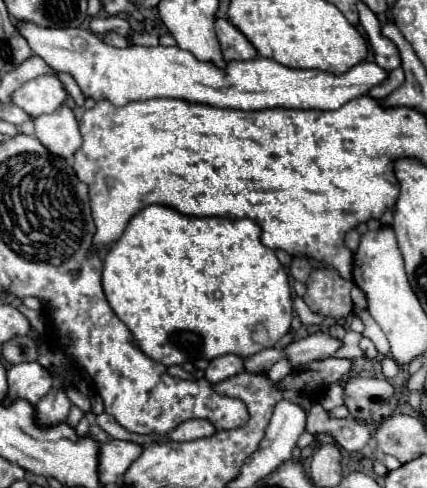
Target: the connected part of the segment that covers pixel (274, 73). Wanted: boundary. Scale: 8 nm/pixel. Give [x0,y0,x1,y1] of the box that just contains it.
[16,21,388,111]

